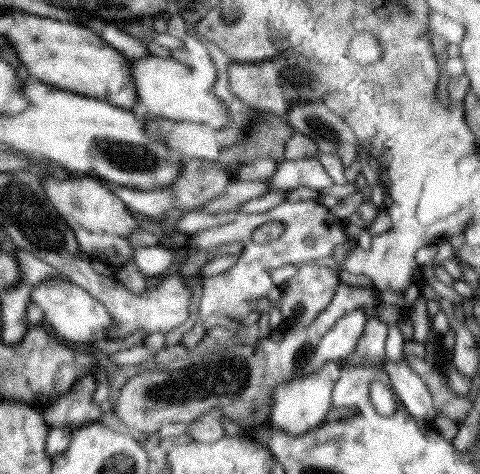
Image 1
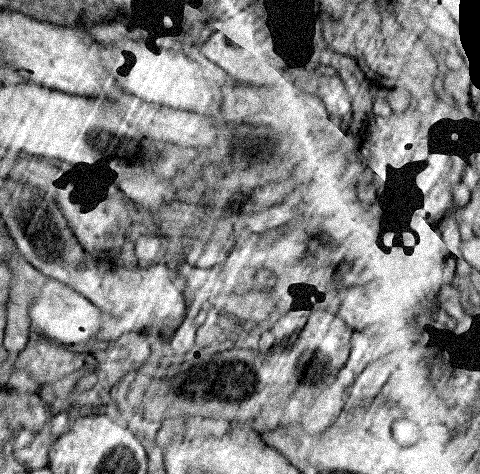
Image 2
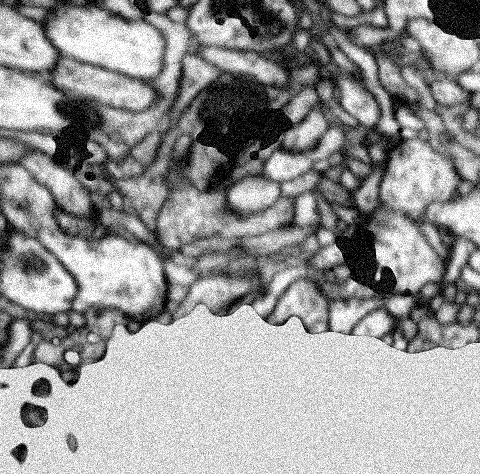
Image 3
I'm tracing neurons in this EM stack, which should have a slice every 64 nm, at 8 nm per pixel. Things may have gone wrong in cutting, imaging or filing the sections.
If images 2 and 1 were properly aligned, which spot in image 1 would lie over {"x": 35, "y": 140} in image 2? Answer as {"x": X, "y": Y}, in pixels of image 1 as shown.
{"x": 25, "y": 138}

